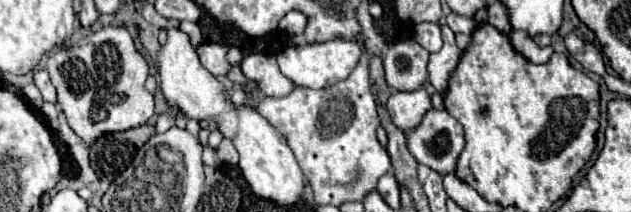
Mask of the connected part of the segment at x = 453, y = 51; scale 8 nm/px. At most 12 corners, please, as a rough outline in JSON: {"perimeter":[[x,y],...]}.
{"perimeter":[[440,25],[444,47],[430,53],[428,81],[438,93],[448,87],[448,75],[462,51],[448,25]]}

